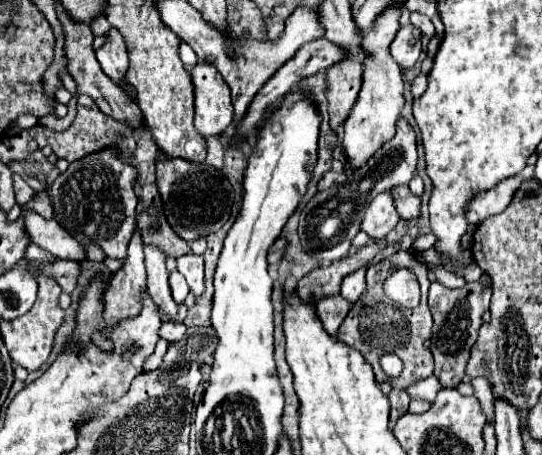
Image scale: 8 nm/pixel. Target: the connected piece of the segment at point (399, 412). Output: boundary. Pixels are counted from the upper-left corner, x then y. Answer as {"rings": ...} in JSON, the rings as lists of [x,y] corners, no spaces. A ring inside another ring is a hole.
{"rings":[[[394,388],[388,398],[390,398],[390,426],[394,426],[396,420],[400,416],[404,416],[404,412],[408,410],[410,398],[408,398],[406,390],[398,390],[398,388]]]}

